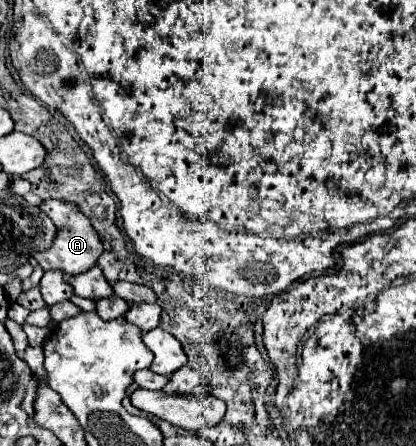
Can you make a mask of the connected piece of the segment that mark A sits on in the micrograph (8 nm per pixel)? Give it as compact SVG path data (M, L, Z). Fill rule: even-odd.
M44 200L40 204L40 210L54 222L58 232L56 232L52 246L48 250L36 254L36 262L44 270L62 270L66 274L79 274L92 268L96 264L96 260L100 258L100 254L104 252L104 248L102 248L100 236L92 228L90 220L74 204L64 202L64 200Z

